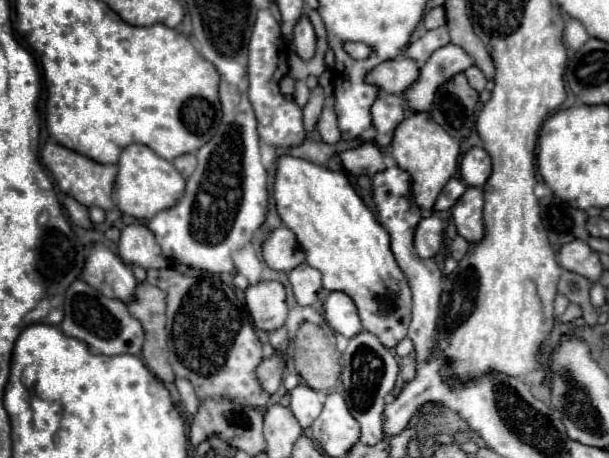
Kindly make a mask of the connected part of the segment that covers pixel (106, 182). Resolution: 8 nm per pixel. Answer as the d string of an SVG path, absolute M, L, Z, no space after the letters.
M52 141L46 143L42 149L42 163L52 173L52 177L56 179L56 185L62 193L78 199L86 207L96 205L96 207L102 207L104 211L112 209L110 195L112 195L112 187L114 187L114 175L118 171L116 165L96 163L90 157L76 153L76 151L70 151L70 149L62 147L60 143L52 143Z

